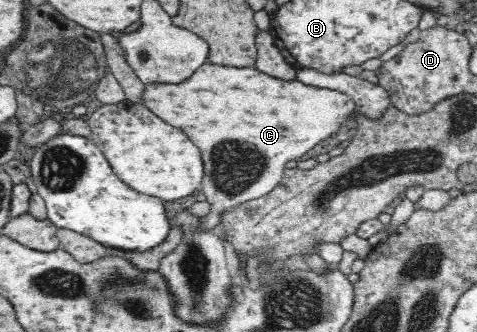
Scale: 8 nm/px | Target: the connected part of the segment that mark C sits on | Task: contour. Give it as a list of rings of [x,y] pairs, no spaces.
[[[209,61],[181,83],[145,82],[140,104],[168,125],[183,129],[199,147],[204,163],[201,189],[211,205],[199,223],[205,230],[217,230],[223,213],[269,193],[282,178],[285,163],[299,160],[315,145],[324,144],[331,135],[337,133],[340,123],[349,113],[354,111],[354,101],[343,92],[309,87],[299,80],[281,81],[269,77],[256,67],[237,67]]]

